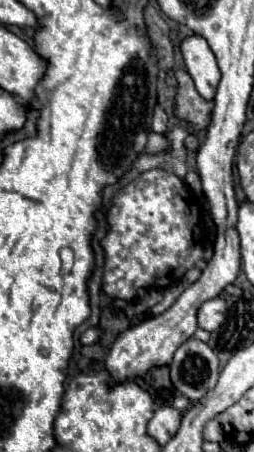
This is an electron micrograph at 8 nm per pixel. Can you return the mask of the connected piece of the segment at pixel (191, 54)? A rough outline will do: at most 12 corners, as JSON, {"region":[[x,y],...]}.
{"region":[[203,36],[181,40],[197,92],[213,100],[221,72]]}

